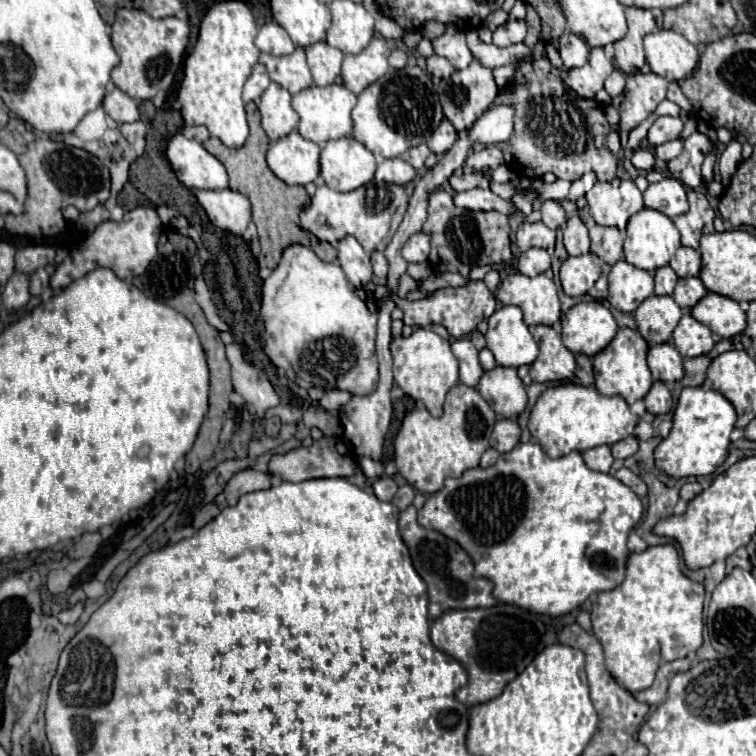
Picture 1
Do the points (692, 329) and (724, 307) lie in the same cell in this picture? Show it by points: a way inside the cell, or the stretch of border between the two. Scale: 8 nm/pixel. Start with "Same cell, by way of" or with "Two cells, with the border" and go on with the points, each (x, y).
Two cells, with the border (688, 311), (698, 322), (708, 326), (717, 339)

